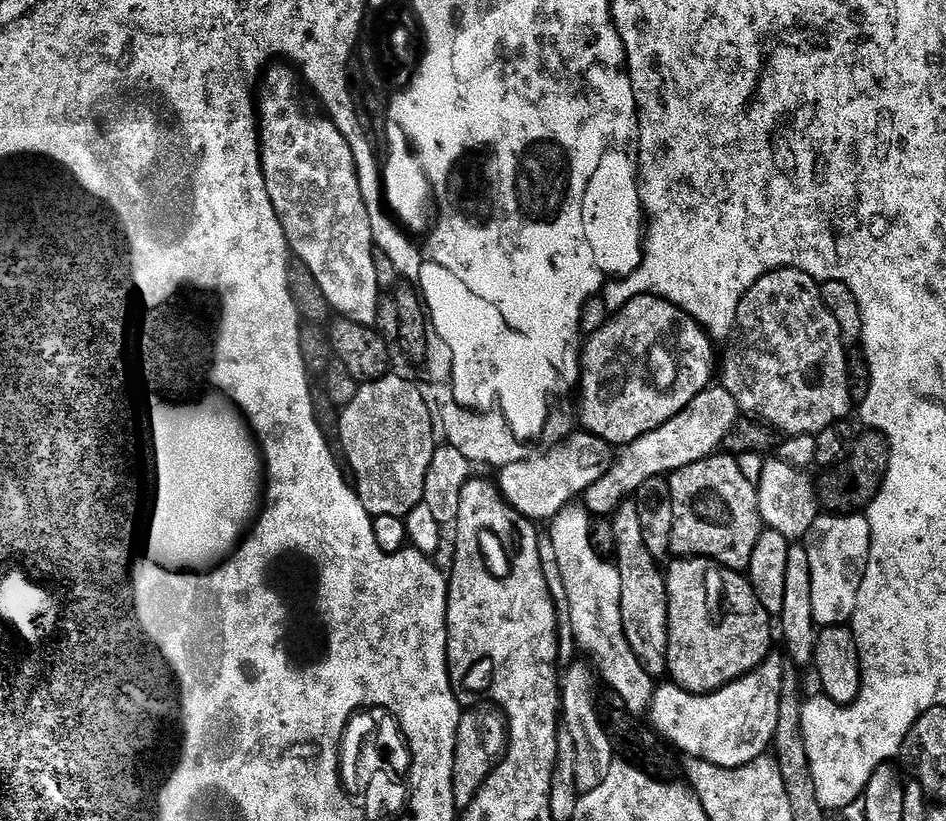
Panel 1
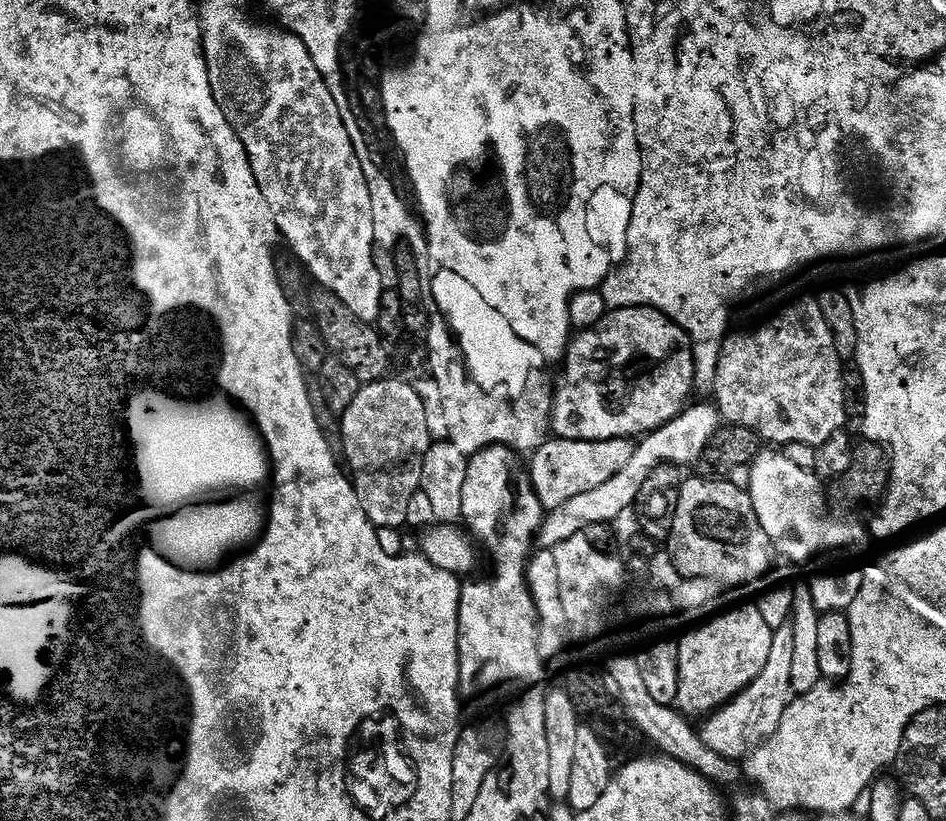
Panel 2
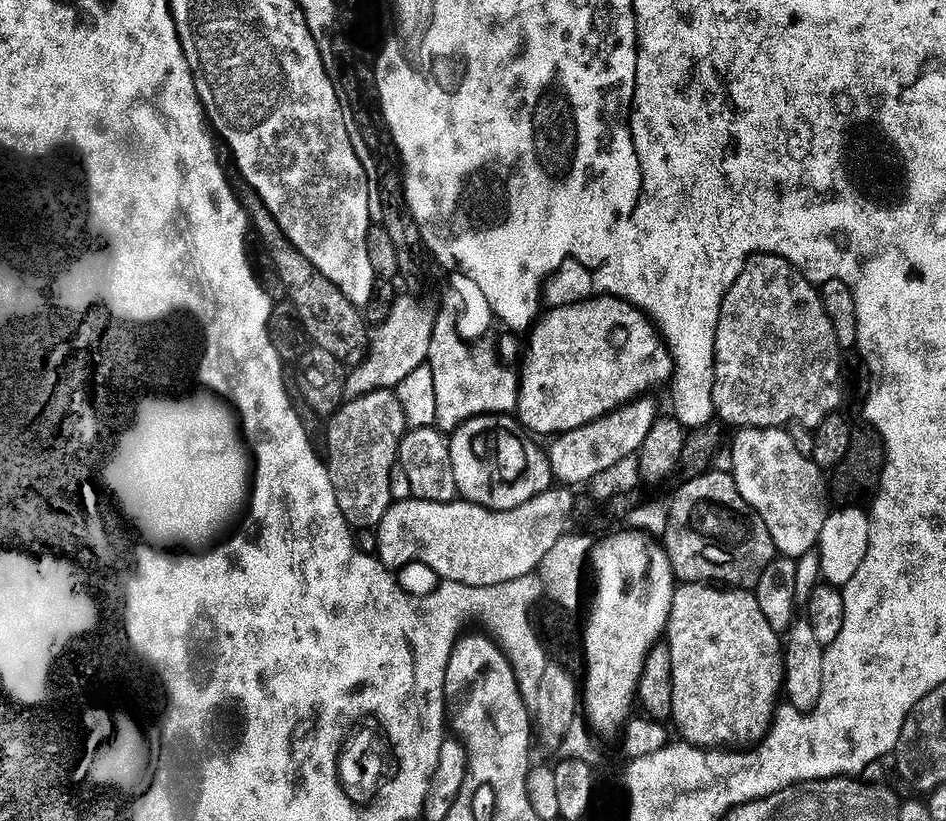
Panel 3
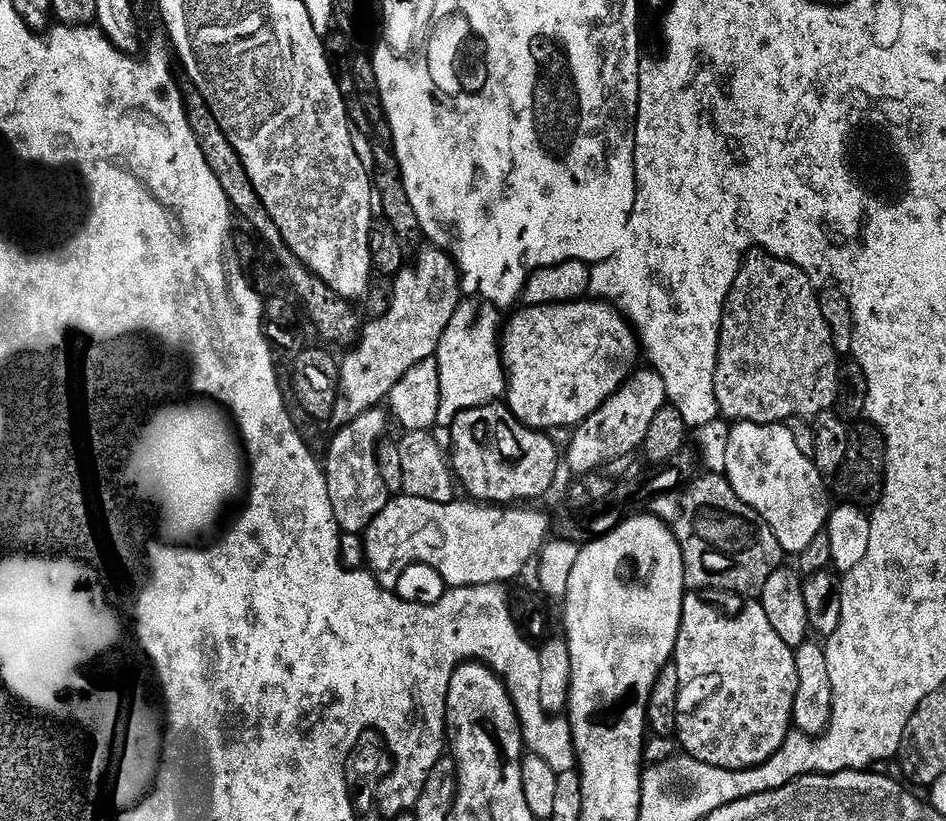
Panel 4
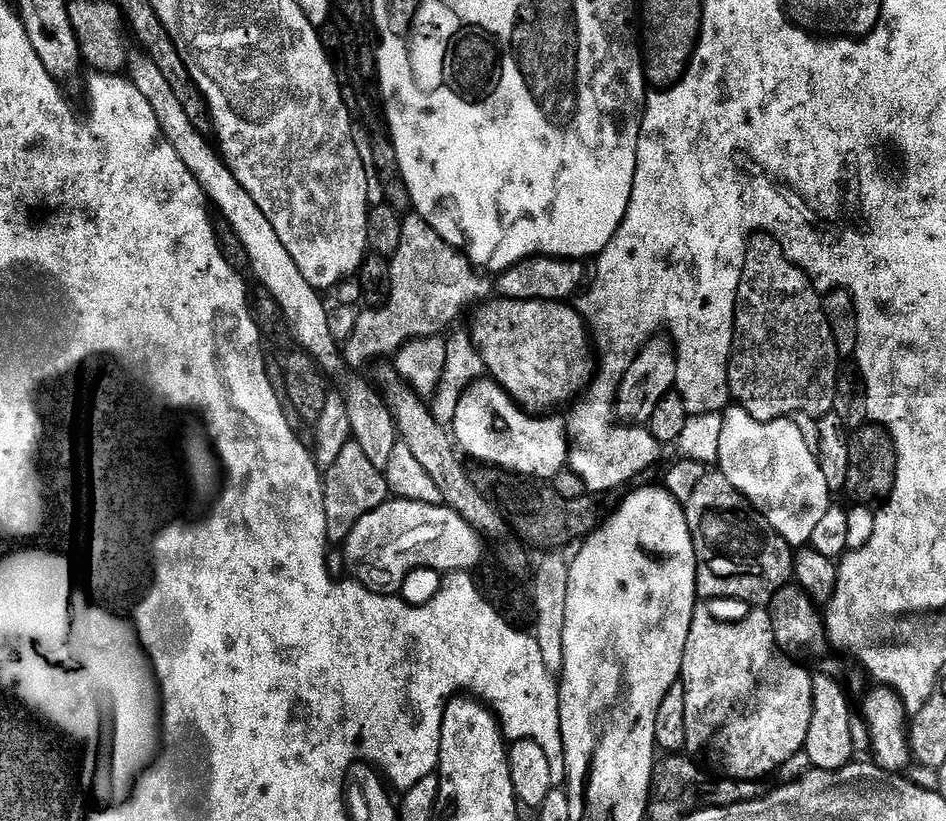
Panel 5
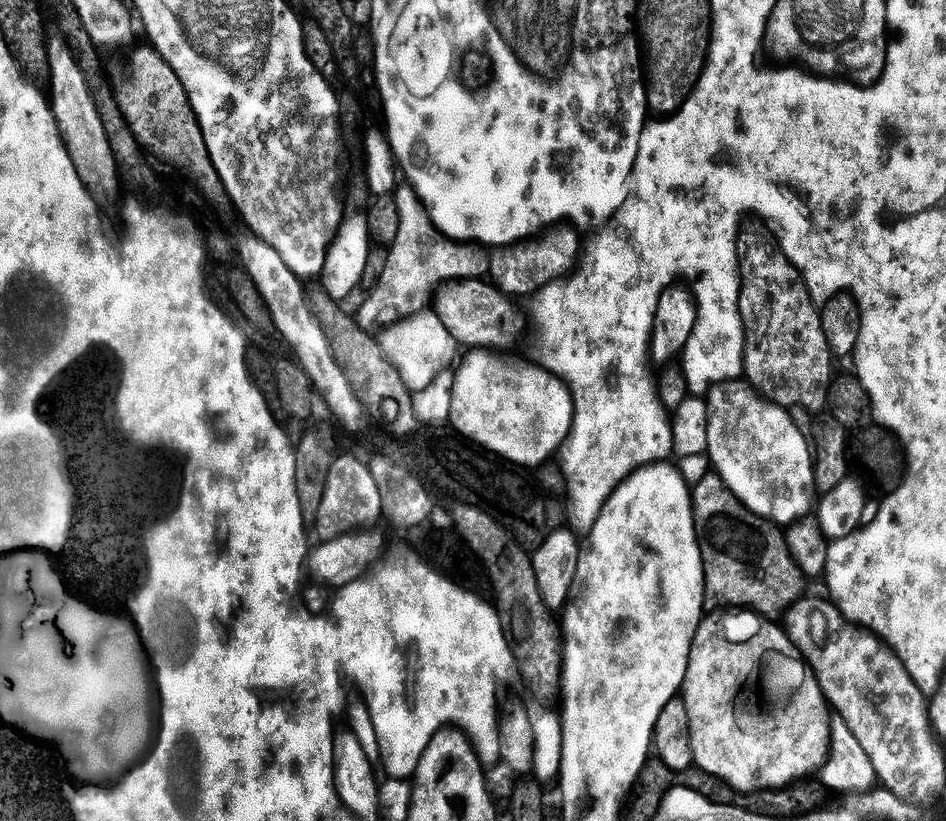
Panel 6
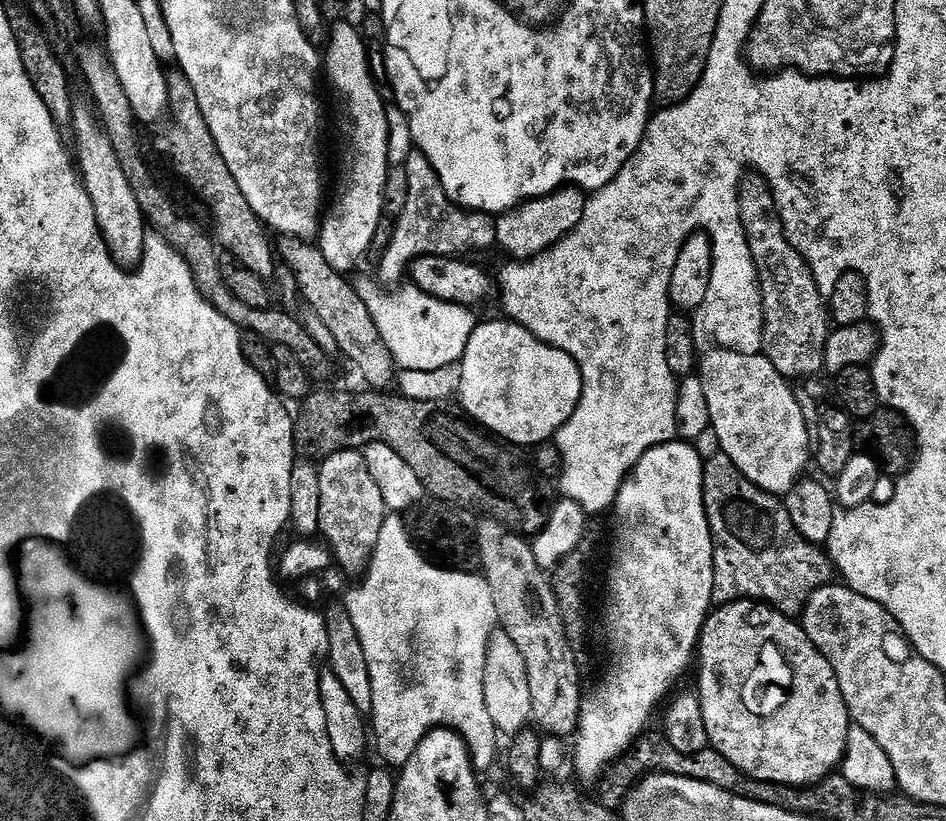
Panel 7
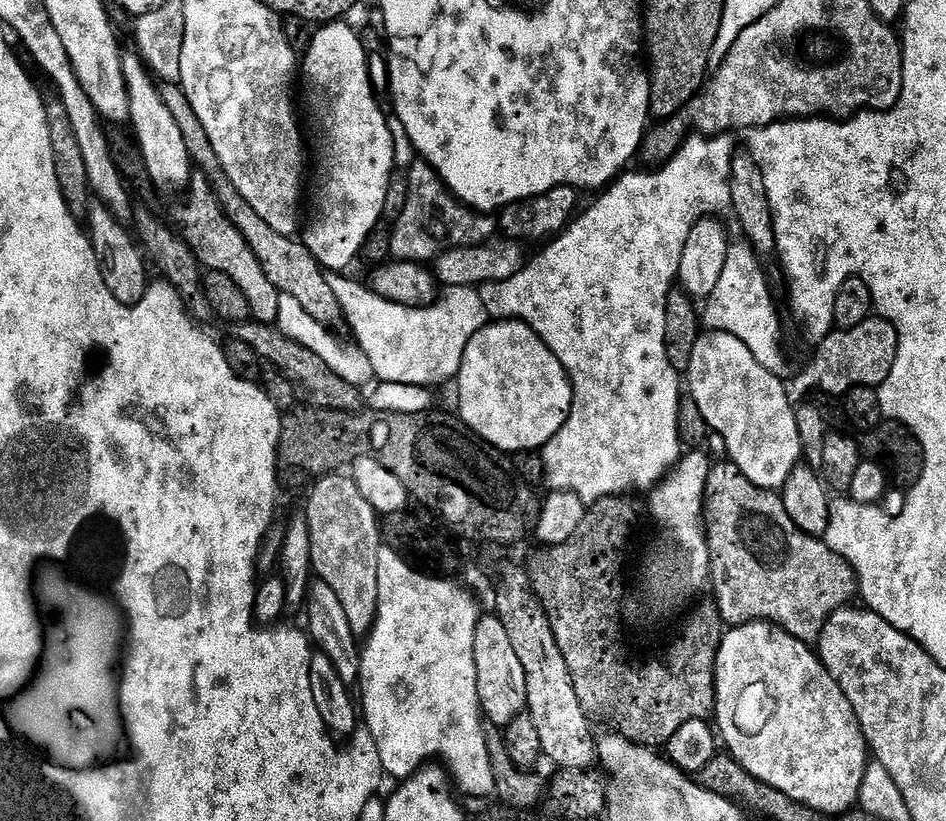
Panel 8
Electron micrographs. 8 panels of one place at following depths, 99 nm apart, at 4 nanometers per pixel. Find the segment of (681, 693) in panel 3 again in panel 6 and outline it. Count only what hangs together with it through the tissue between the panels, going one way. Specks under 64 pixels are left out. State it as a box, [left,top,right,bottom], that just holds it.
[682,610,833,792]

